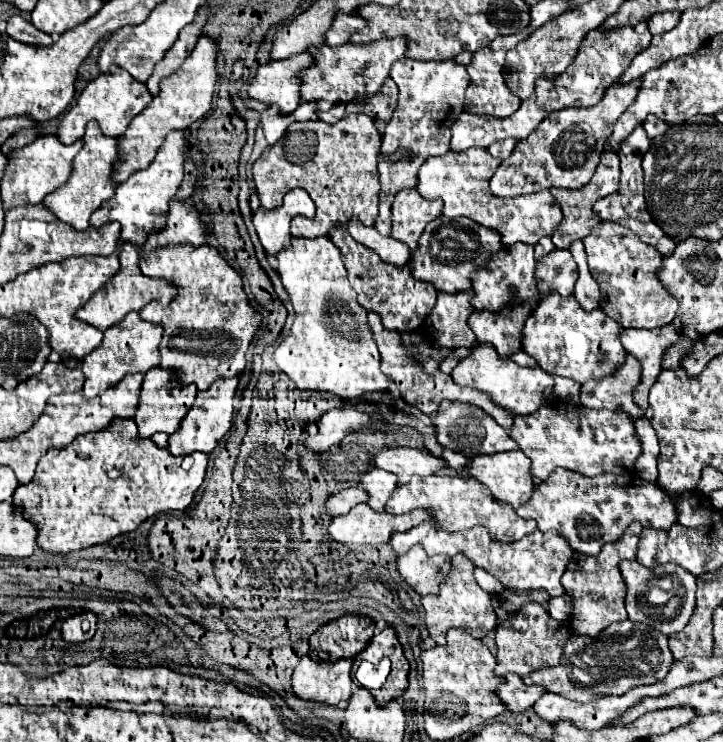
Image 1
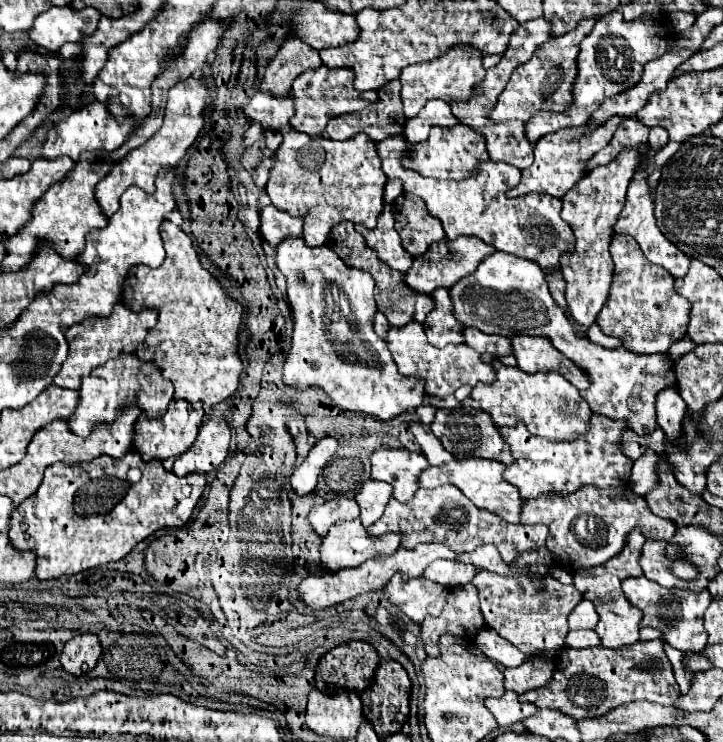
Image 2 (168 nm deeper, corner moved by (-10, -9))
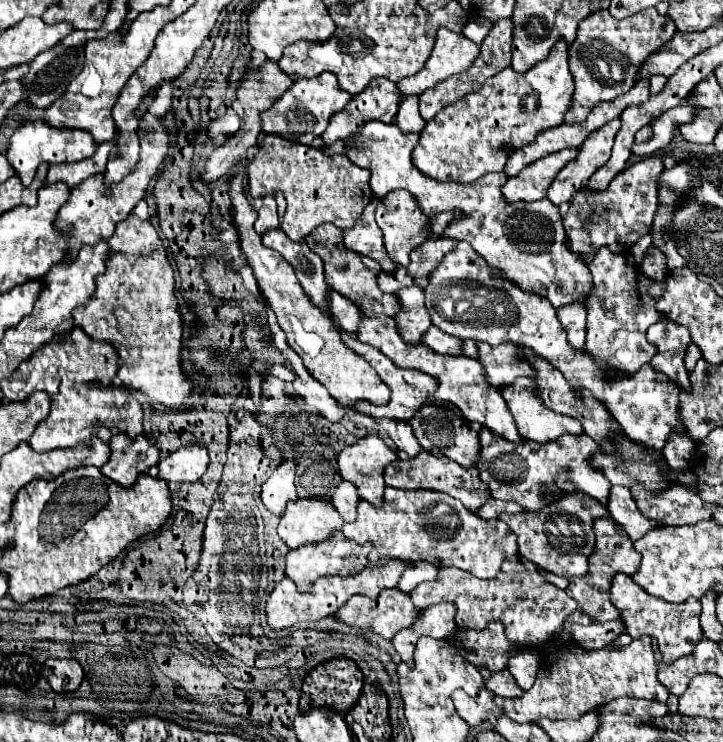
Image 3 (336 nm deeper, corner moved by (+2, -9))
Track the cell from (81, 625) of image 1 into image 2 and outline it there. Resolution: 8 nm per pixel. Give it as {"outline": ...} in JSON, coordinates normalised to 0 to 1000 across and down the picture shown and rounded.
{"outline":[[[116,853],[116,856],[105,856],[102,861],[97,861],[89,869],[89,877],[83,883],[83,894],[86,894],[86,902],[91,907],[113,910],[111,899],[119,896],[122,904],[127,904],[133,899],[138,880],[141,880],[141,875],[138,875],[136,858]]]}

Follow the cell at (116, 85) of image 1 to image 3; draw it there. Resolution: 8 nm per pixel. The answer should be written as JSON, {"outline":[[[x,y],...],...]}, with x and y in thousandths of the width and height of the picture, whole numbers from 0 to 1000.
{"outline":[[[58,160],[53,163],[39,163],[33,166],[17,185],[11,193],[11,209],[8,214],[14,217],[14,222],[22,228],[25,239],[30,241],[33,249],[41,249],[53,222],[58,217],[64,220],[100,220],[100,217],[113,217],[130,209],[130,204],[136,201],[133,190],[127,190],[124,179],[116,179],[116,174],[72,174],[72,168],[61,168]]]}

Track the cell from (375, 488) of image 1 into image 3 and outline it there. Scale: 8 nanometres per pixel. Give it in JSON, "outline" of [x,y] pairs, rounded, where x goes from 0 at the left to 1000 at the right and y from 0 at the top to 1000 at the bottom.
{"outline":[[[473,648],[465,656],[465,662],[459,664],[459,678],[465,681],[465,686],[473,694],[473,699],[479,705],[487,705],[492,699],[495,678],[498,678],[498,667],[492,662],[492,654],[487,654],[484,648]]]}

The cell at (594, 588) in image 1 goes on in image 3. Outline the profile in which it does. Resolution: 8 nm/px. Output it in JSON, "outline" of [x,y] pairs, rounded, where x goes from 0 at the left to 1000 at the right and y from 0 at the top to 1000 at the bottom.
{"outline":[[[833,697],[822,702],[822,718],[824,718],[824,740],[816,748],[816,767],[811,772],[811,778],[799,778],[791,780],[783,799],[791,802],[799,810],[799,818],[805,826],[813,826],[813,832],[819,832],[819,837],[824,840],[835,840],[835,837],[860,837],[858,823],[844,813],[841,805],[841,794],[844,794],[844,783],[852,772],[880,772],[882,761],[885,761],[885,748],[877,743],[871,724],[860,724],[852,718],[849,713],[849,702],[844,697]]]}

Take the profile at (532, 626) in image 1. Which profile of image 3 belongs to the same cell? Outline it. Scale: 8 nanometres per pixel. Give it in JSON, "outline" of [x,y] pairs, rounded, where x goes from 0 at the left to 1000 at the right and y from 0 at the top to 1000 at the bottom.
{"outline":[[[697,904],[697,907],[680,907],[680,912],[672,918],[672,929],[692,939],[719,939],[725,931],[714,923],[714,915]]]}

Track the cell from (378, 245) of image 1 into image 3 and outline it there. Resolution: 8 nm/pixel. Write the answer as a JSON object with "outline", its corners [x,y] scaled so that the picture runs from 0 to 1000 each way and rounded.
{"outline":[[[515,267],[513,274],[506,276],[498,298],[487,309],[476,311],[476,330],[498,344],[509,344],[517,352],[526,354],[528,365],[542,368],[550,357],[537,346],[537,338],[531,336],[531,319],[526,314],[526,306],[517,298],[517,284],[524,268]]]}

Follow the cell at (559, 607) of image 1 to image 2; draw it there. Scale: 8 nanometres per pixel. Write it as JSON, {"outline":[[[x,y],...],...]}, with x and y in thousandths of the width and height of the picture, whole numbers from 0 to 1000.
{"outline":[[[805,810],[794,818],[794,823],[786,832],[788,848],[822,848],[827,840],[827,826],[816,810]]]}

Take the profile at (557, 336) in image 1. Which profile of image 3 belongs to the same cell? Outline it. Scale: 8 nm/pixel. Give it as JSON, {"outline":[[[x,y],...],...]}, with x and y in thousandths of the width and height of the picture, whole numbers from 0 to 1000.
{"outline":[[[661,462],[664,473],[664,489],[669,492],[669,505],[678,519],[694,522],[711,516],[711,511],[728,505],[728,508],[741,508],[736,503],[736,492],[719,481],[719,470],[714,470],[714,462],[692,462],[692,465],[675,465],[675,462]]]}

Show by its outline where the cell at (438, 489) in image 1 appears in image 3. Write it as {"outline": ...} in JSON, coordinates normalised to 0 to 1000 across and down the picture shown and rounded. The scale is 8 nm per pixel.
{"outline":[[[537,656],[531,664],[531,681],[528,683],[517,683],[509,681],[509,675],[498,675],[495,681],[495,697],[492,702],[484,708],[473,708],[473,718],[479,726],[490,726],[492,732],[503,735],[506,729],[515,729],[520,735],[510,748],[510,756],[521,756],[531,748],[537,751],[548,751],[548,753],[562,753],[564,759],[573,756],[592,756],[598,761],[609,761],[609,764],[636,764],[642,770],[650,770],[653,775],[664,778],[664,780],[680,780],[686,778],[686,772],[692,770],[692,761],[703,753],[716,748],[714,740],[714,721],[703,713],[703,708],[697,708],[694,702],[669,702],[667,697],[658,697],[653,689],[647,689],[636,675],[631,675],[628,670],[620,670],[617,664],[603,664],[598,659],[567,659],[567,662],[556,662],[556,659],[542,659]]]}

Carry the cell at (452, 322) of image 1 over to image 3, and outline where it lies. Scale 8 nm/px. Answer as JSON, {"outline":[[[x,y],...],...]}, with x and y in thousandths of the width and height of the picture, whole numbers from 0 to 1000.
{"outline":[[[564,387],[553,389],[548,398],[556,408],[553,422],[545,427],[550,435],[550,446],[567,465],[581,465],[581,454],[598,438],[598,430],[592,427],[592,416],[586,411],[586,389]]]}

